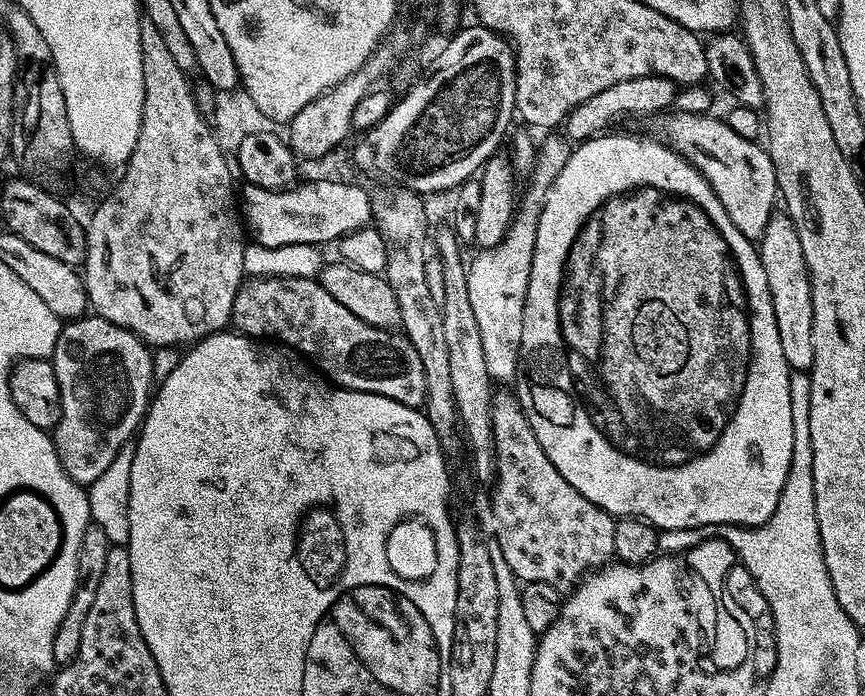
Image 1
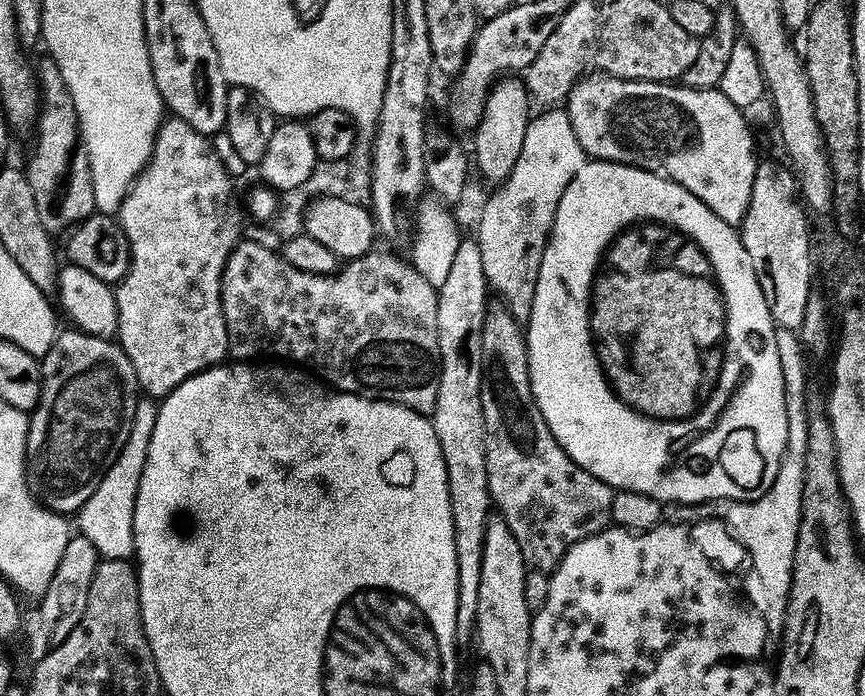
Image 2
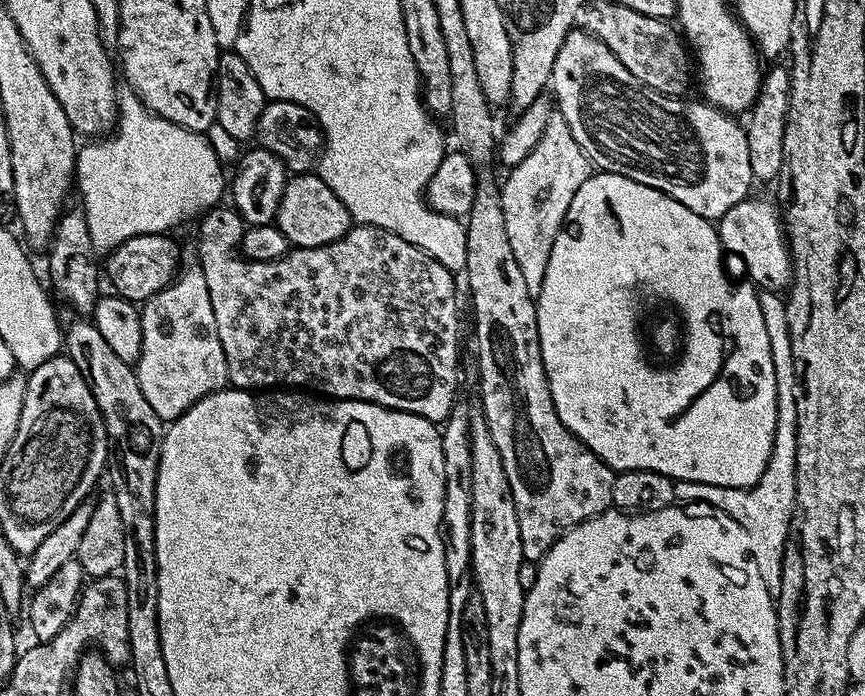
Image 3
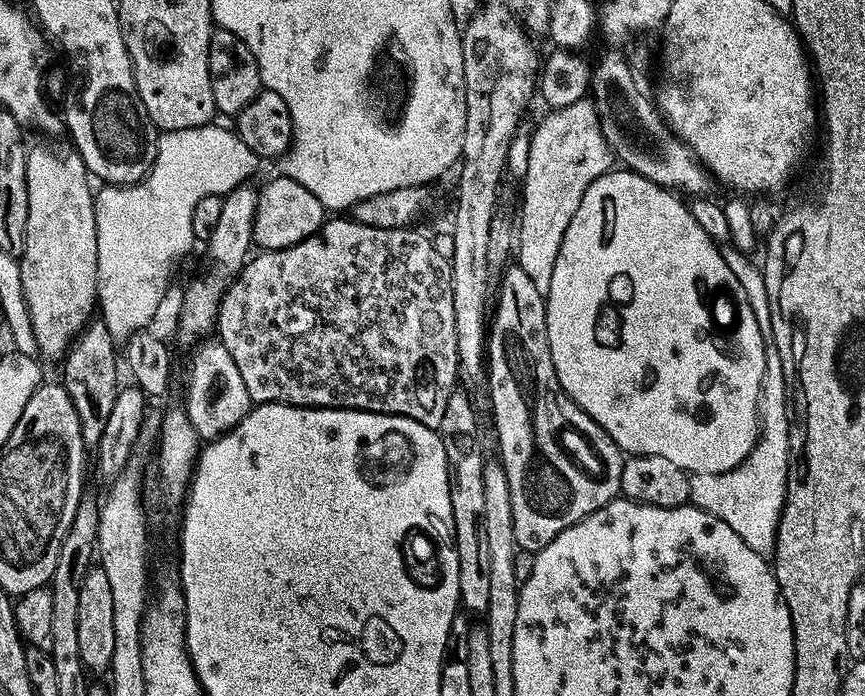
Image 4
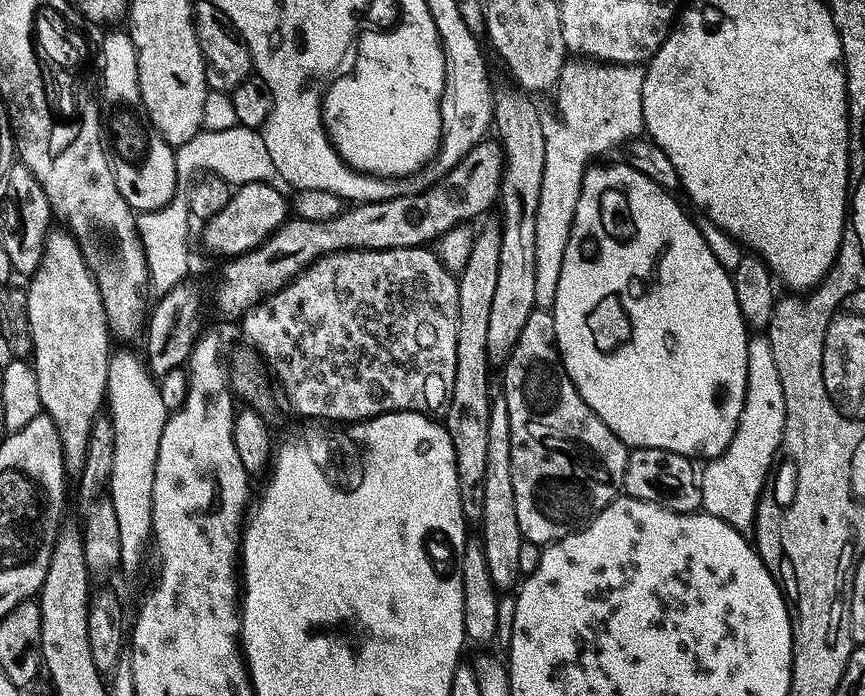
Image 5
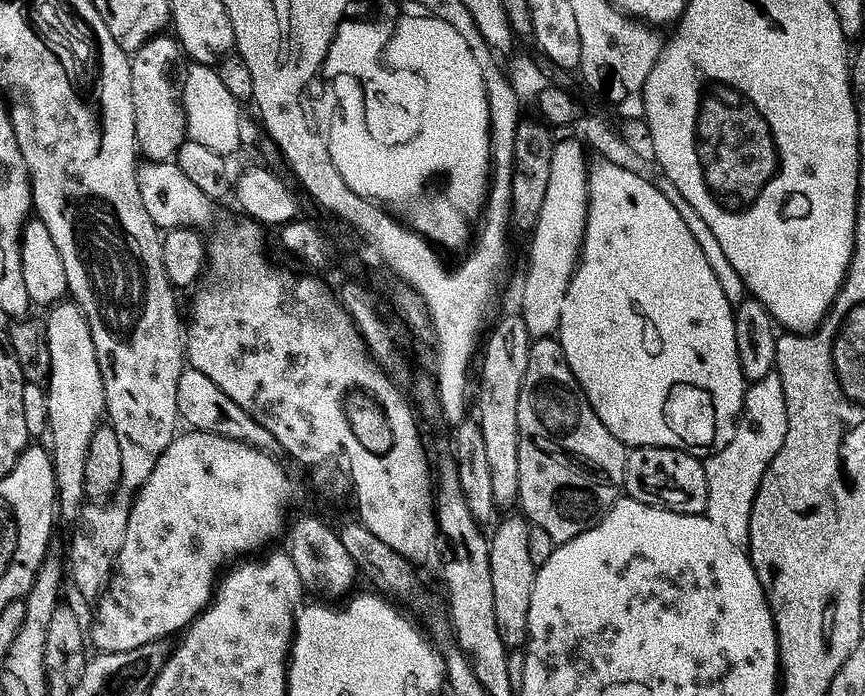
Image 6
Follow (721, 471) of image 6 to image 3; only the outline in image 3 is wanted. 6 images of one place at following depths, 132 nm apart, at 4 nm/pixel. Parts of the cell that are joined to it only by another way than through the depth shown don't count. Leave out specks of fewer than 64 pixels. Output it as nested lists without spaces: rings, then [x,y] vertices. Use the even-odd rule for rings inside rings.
[[[760,292],[762,318],[766,318],[766,330],[770,333],[770,354],[774,354],[774,375],[778,377],[778,430],[774,442],[774,454],[766,474],[753,488],[727,488],[706,486],[698,482],[679,482],[676,499],[681,505],[705,504],[705,509],[715,510],[727,519],[738,522],[746,534],[750,534],[752,557],[762,570],[762,578],[776,582],[784,574],[784,555],[788,535],[792,529],[792,516],[796,512],[796,475],[798,474],[798,393],[800,379],[794,366],[794,346],[790,342],[790,322],[785,297],[778,292]]]

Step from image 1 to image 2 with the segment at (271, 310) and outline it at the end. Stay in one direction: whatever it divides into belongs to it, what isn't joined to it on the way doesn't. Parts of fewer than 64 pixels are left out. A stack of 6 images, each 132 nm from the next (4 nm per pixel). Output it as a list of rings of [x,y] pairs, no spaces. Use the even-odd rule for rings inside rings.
[[[245,239],[236,245],[226,262],[226,270],[222,278],[222,310],[228,327],[228,351],[236,362],[256,362],[261,358],[275,358],[280,362],[291,362],[309,373],[317,372],[321,381],[327,382],[337,393],[355,394],[369,400],[385,400],[387,404],[401,404],[404,408],[414,410],[419,416],[431,417],[438,406],[438,390],[440,389],[440,339],[438,338],[438,302],[440,293],[407,259],[399,260],[392,252],[373,250],[362,258],[345,263],[338,274],[319,276],[303,273],[300,269],[288,265],[283,255],[271,252],[264,244],[256,240]]]

